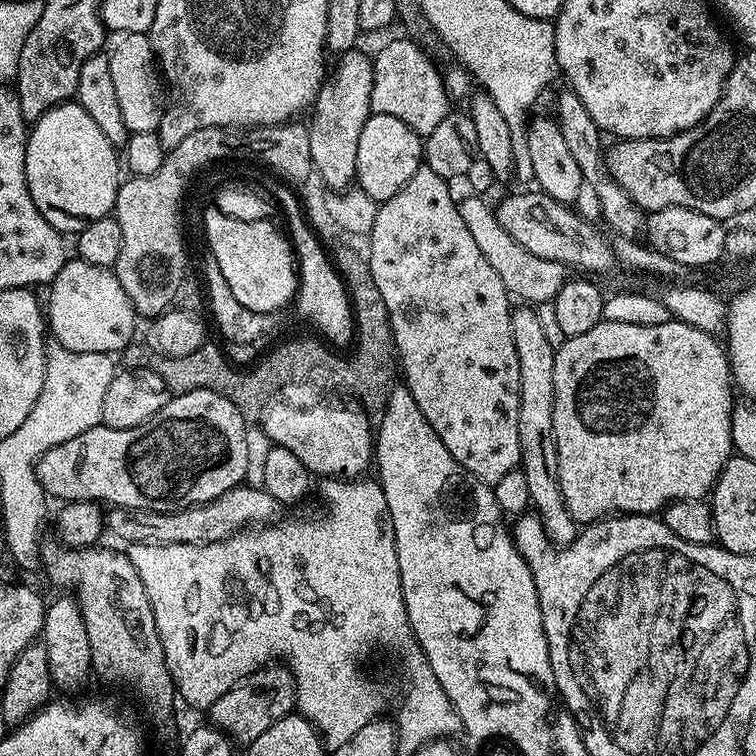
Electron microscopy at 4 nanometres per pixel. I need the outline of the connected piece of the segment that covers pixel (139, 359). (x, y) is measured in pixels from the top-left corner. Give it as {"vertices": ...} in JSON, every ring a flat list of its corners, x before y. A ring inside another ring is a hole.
{"vertices":[[340,240,336,245,330,248,330,255,337,269,345,270,347,279,356,283,356,292,354,288,354,313,355,313,355,331,358,333,358,339,355,341,356,356,352,356,349,360,339,360,335,356,333,349,329,347,323,339,313,338,314,340,288,340,285,344,280,344,273,350,269,356,264,356,260,360,257,368,252,368,249,372,243,372,240,368,232,368,232,364,215,348,212,342,203,344,198,350,194,350,194,354,182,354,182,358,170,358,169,356,160,356,152,351,144,342,133,342,124,349,122,359,124,359,123,367,128,370,141,370,140,368,149,368,156,376,161,376,163,387,169,393,179,394,189,392,190,390,214,390,218,394,222,394,226,398,230,398,230,402,234,402,234,406,238,406,238,410,245,418,252,416,259,417,265,411,264,396,268,396,271,392,276,392,283,386,287,380,321,380,324,384,333,384,336,388,341,388,344,392,356,392,356,396,361,400,363,411,369,417,379,417,384,411,388,396,394,387,394,381,398,376,398,353,396,351,396,343,392,341,392,323,388,317,386,306,382,302,382,294,378,294,378,286,374,286,374,278,368,269,367,259,363,255,360,256,347,244,346,241]]}

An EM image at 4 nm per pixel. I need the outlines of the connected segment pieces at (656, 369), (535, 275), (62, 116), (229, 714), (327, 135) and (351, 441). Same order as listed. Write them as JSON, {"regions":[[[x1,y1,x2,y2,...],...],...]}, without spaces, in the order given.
{"regions":[[[670,318,658,326,642,326,641,324,631,324,630,322,610,322,609,320,603,319,598,326,594,326,594,330,586,330,586,334,567,337,564,343,556,348,556,357,554,358,554,442,558,450,558,482,562,490,562,498,566,502,566,510,576,520,577,525,587,526,595,524,597,520,602,520,617,514,650,516,659,513,661,509,674,503,676,500,703,500,711,493,717,478,719,478,722,470,726,466,729,456,733,455,734,452,732,447,732,410,734,407,732,392,734,393,734,381,732,379,732,369,728,363,728,353,725,345,721,341,719,344,716,340,719,339,713,333,703,332,675,318]],[[476,194,468,196,465,201,462,200,459,203,463,221,466,222,466,228,473,235,478,250,482,251,487,262,497,271,509,295,515,299,522,299,519,301,538,306,555,300,558,290,568,279,568,269,565,265,552,262,550,259,535,257,524,246,514,241,514,238,510,238,510,234,506,230,502,229,502,226,497,222,495,209,484,201,487,199]],[[75,102,59,104,46,110,31,125,26,146,26,182,34,206,62,234,75,234,83,230,90,222,109,215,115,209,116,195,122,183,122,160,117,145,111,144,98,130,98,125,82,106]],[[269,662,240,684,235,684,222,698,218,698,206,709,211,727,220,729,233,745,247,746,270,730,274,722,293,715,296,708,296,679,287,666,280,662]],[[355,48,339,55,336,68,331,69,316,96,308,120,313,169,333,191,347,189,355,179,358,141,362,128,371,116,370,95,373,89,373,59]],[[276,404,267,409,263,413,262,421,264,420,264,432,266,435,272,439,271,443,275,445,277,448,285,448,286,450,292,451,296,457,298,457,301,462,302,466,306,466,309,470,309,473,313,477,320,476,319,478,360,478,365,475,364,472,373,467,374,464,374,424,371,419,363,411,357,410,355,412,352,408,327,408,324,404,312,404,309,408,299,408,296,404]]]}

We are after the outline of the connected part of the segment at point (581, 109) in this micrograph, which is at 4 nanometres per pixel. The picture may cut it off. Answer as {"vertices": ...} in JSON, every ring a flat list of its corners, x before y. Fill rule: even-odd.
{"vertices":[[567,86,561,88,561,92,556,96,554,119,560,126,560,133,570,149,570,154,574,154,574,162,578,162,578,170,582,170,585,185,590,192,592,188,597,202,600,203,600,212,604,215,605,222,613,228,612,232,617,236,643,237,646,232,646,213,636,205,634,198,630,198,630,194,626,194,626,190,622,190,622,186,618,186,618,182,610,174,605,149,600,149,600,127,596,125,594,118,590,118,582,98,578,98,574,89]]}

